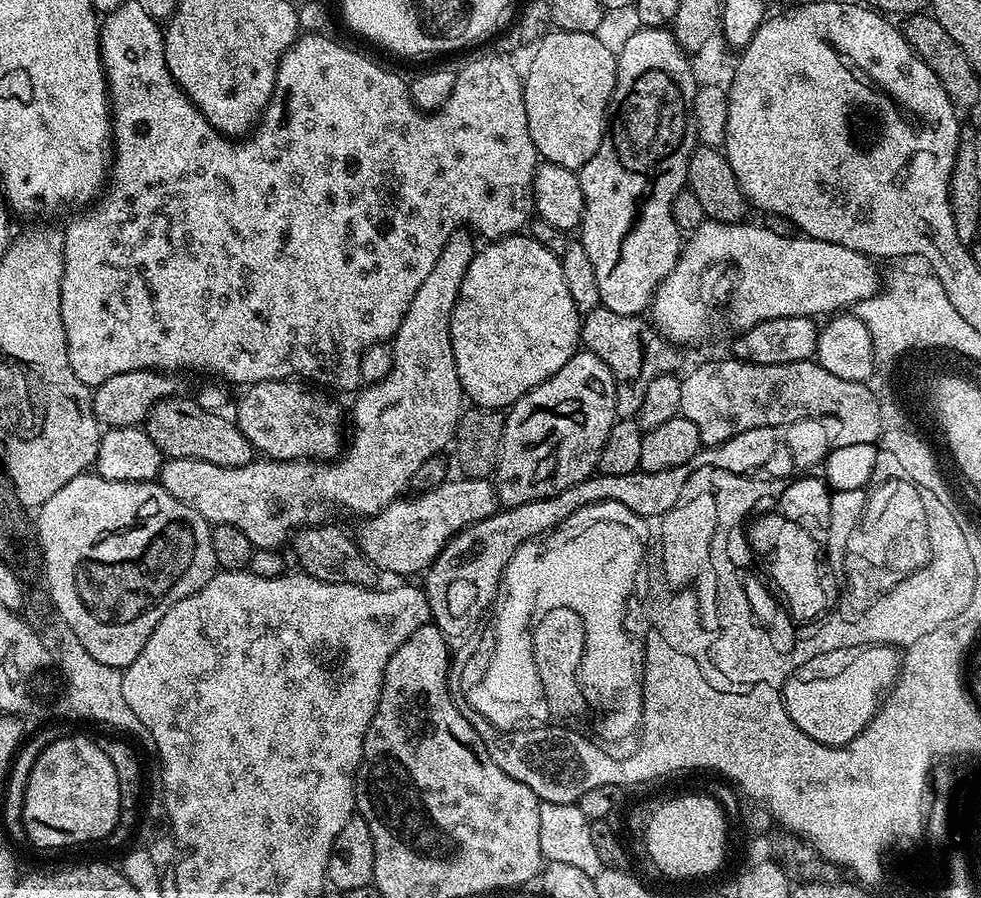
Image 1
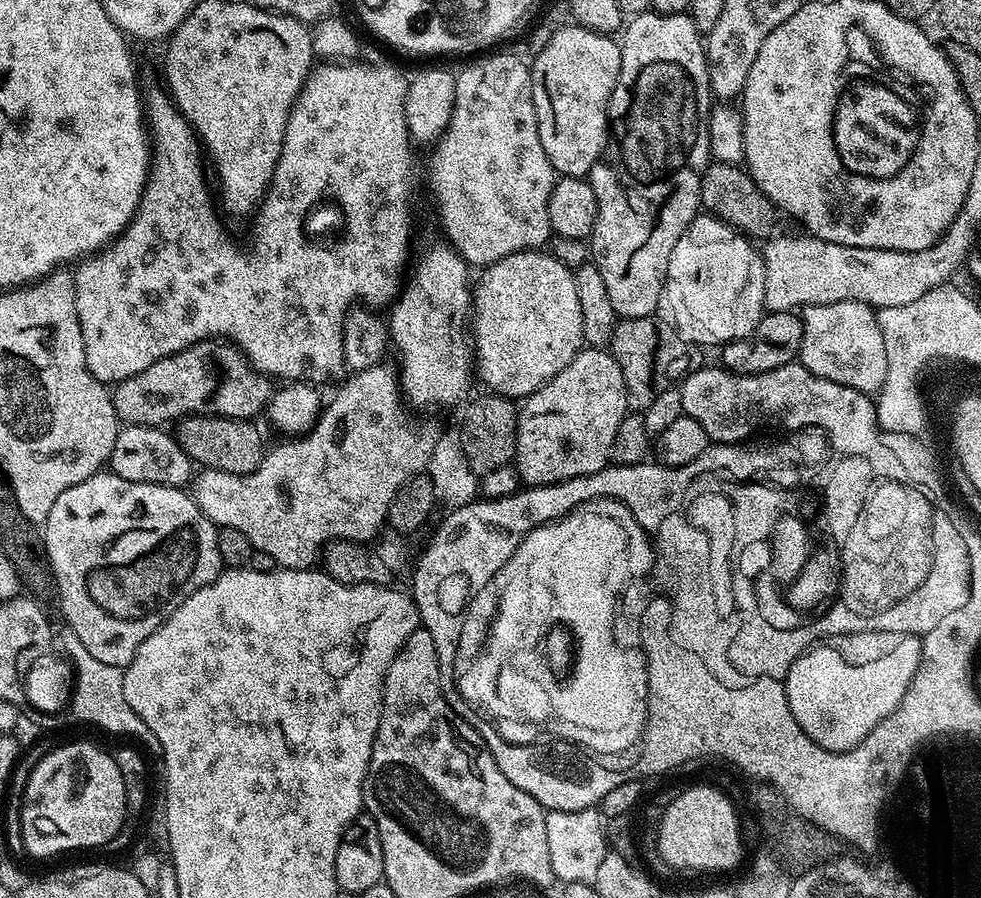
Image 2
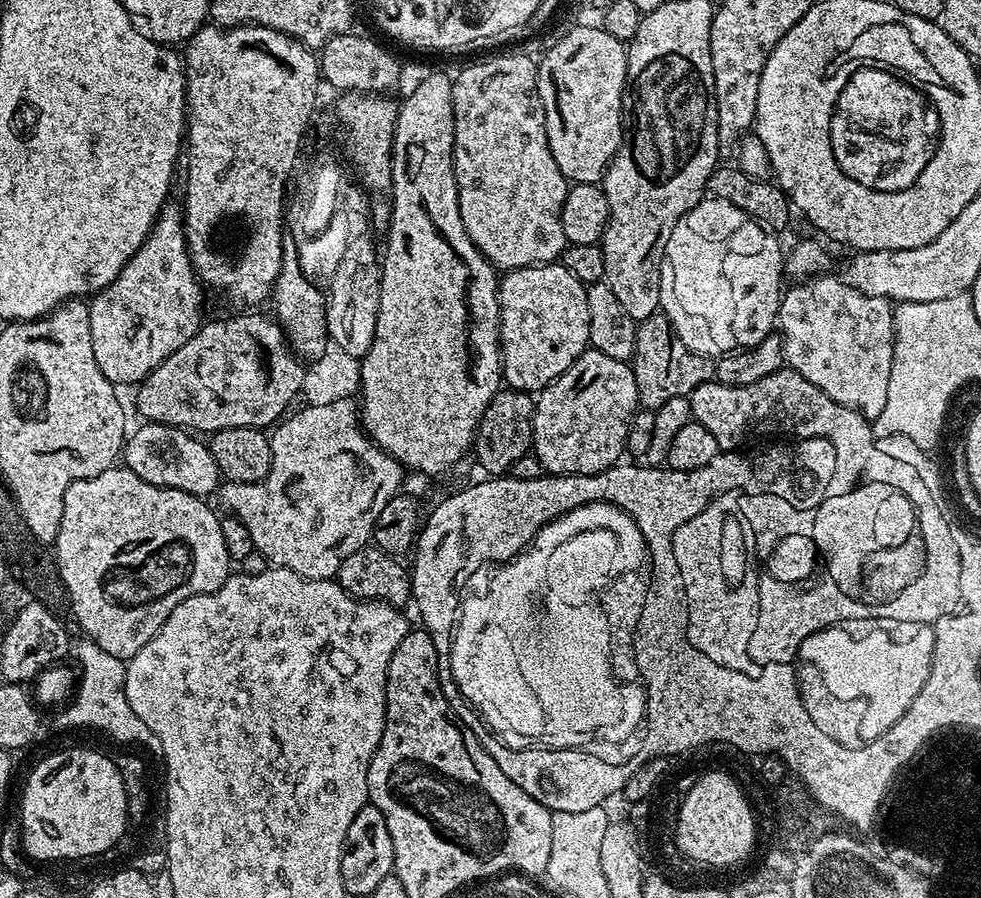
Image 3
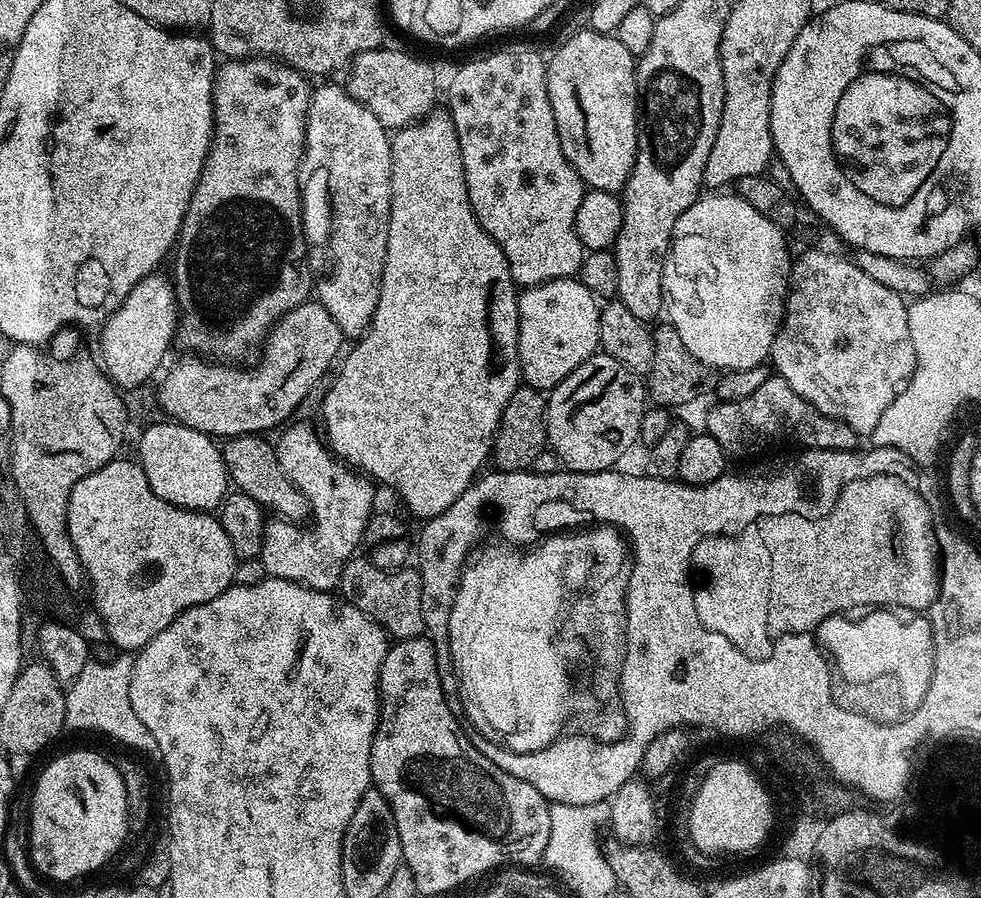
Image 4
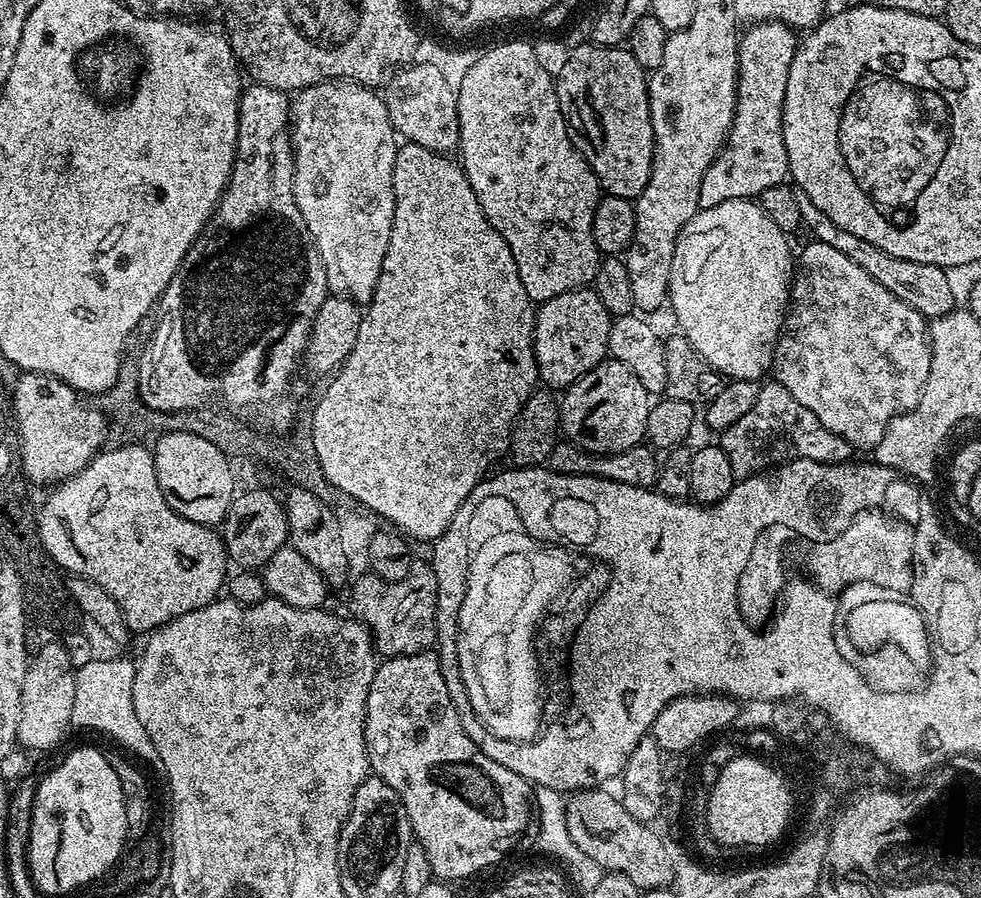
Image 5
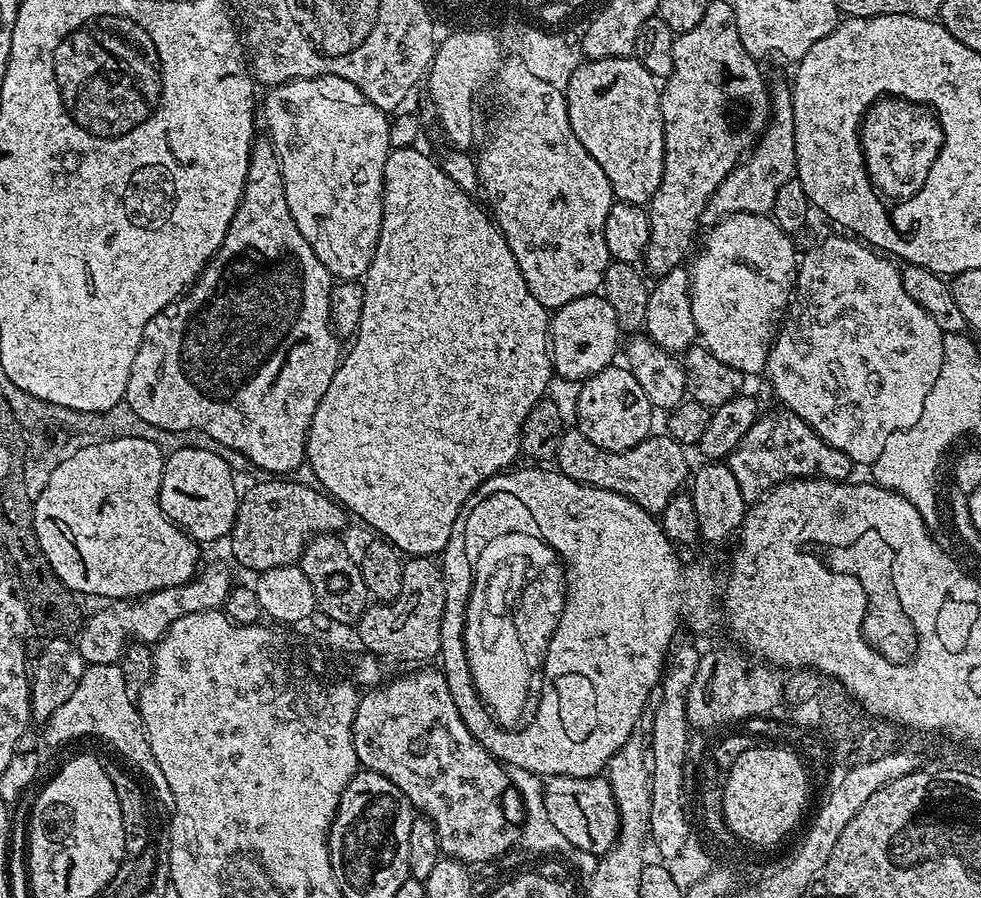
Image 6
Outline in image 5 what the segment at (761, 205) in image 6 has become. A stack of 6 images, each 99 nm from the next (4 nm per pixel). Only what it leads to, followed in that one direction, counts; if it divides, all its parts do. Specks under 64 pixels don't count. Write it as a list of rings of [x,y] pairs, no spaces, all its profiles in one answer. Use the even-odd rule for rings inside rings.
[[[766,20],[743,29],[736,46],[736,113],[732,129],[716,161],[706,170],[698,194],[701,208],[721,205],[731,199],[758,198],[770,186],[789,179],[786,138],[782,138],[782,106],[786,98],[786,78],[798,36],[786,24]]]

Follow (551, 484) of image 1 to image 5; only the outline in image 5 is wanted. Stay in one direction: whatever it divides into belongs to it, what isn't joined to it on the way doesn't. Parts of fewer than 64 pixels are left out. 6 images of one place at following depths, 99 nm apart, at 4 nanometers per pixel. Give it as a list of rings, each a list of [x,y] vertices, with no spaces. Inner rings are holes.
[[[605,358],[594,370],[590,370],[578,382],[563,389],[562,399],[559,401],[559,431],[566,437],[567,443],[576,444],[593,454],[607,454],[609,452],[625,452],[637,447],[645,439],[646,418],[650,407],[650,394],[634,378],[632,371],[622,362]]]

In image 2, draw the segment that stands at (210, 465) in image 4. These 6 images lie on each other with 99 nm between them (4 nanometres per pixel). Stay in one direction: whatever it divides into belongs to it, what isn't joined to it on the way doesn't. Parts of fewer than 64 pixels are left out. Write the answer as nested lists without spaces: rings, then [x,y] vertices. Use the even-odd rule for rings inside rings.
[[[130,424],[121,427],[114,442],[110,471],[118,478],[126,478],[126,482],[161,484],[178,488],[187,485],[193,479],[194,465],[186,450],[180,448],[180,443],[171,431],[160,426]]]

